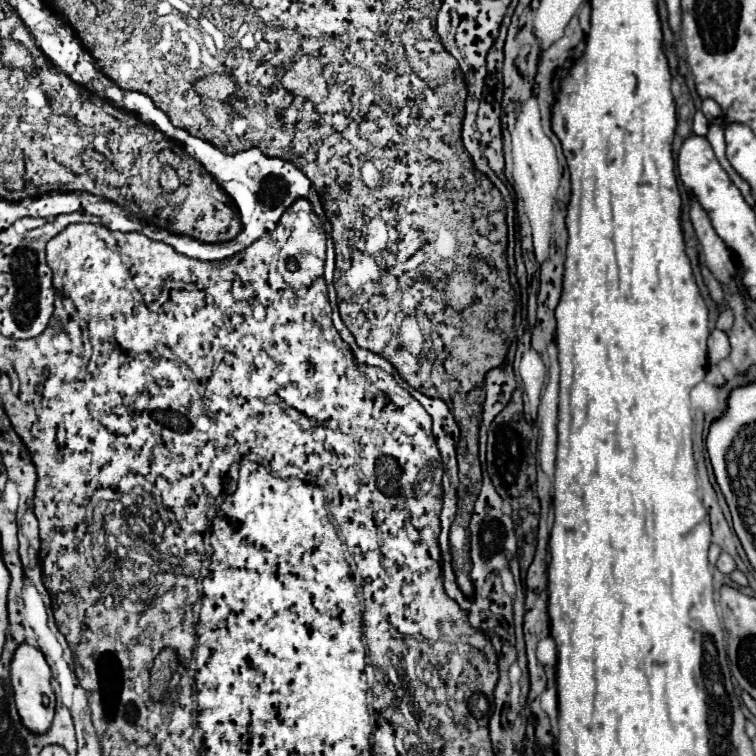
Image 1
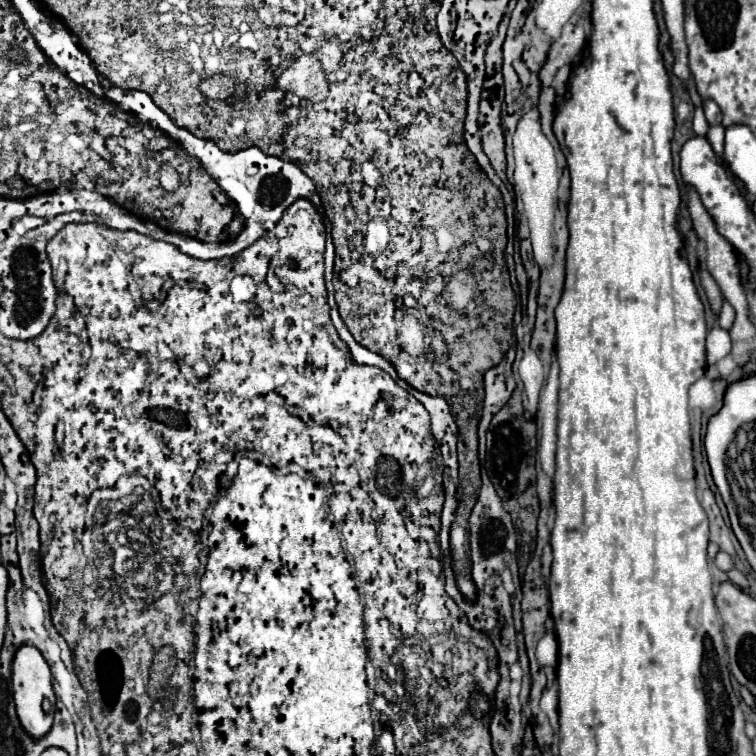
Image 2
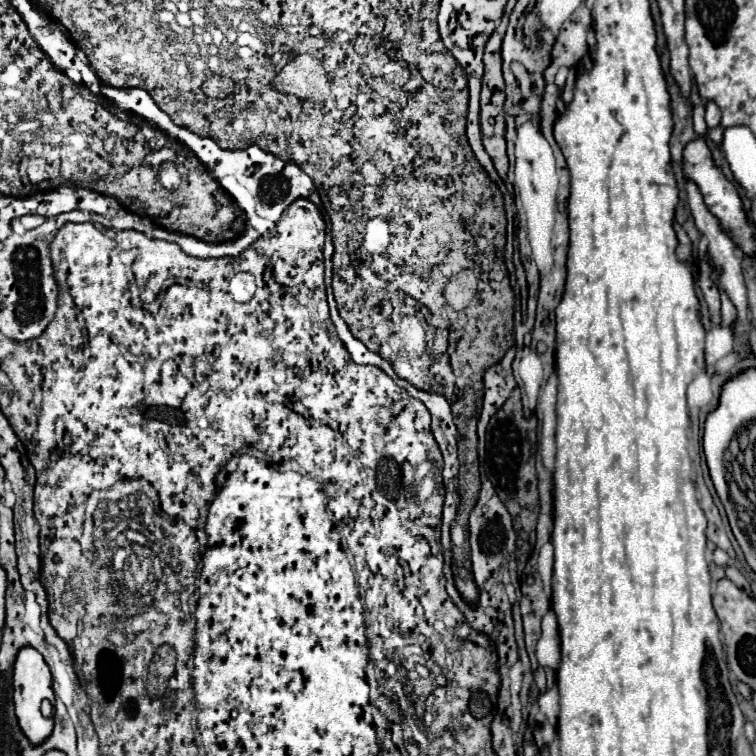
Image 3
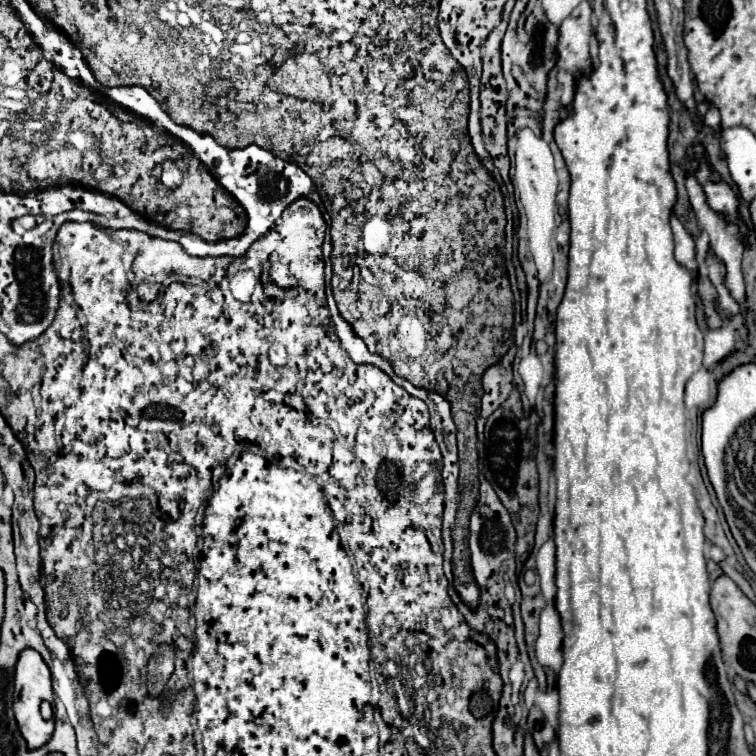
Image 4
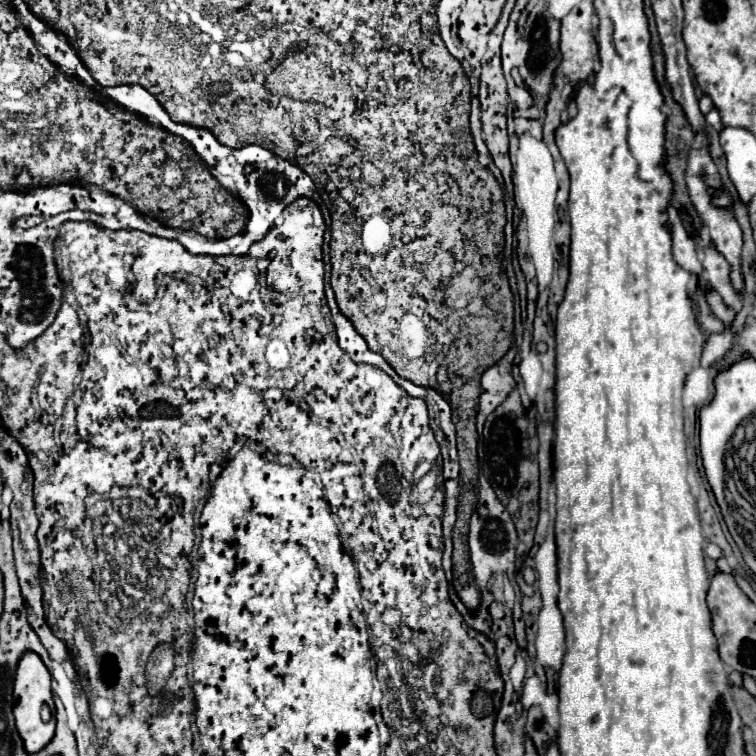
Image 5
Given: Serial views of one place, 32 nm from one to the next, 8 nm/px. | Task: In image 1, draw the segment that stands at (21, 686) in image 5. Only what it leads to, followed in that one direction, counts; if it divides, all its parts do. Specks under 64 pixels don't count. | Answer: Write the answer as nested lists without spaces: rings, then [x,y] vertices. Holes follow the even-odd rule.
[[[28,644],[18,646],[12,666],[10,666],[10,678],[12,678],[12,688],[14,688],[14,700],[16,700],[16,708],[20,714],[22,724],[32,732],[32,734],[44,734],[54,718],[54,692],[50,688],[50,666],[44,660],[44,654]],[[44,696],[50,698],[50,704],[44,706]]]

